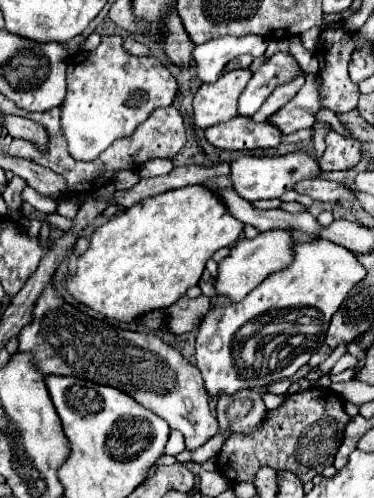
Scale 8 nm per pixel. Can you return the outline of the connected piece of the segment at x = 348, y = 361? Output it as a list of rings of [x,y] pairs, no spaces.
[[[345,353],[332,368],[329,375],[336,375],[338,372],[343,372],[346,369],[353,368],[355,365],[357,365],[357,363],[357,358],[349,353]]]

